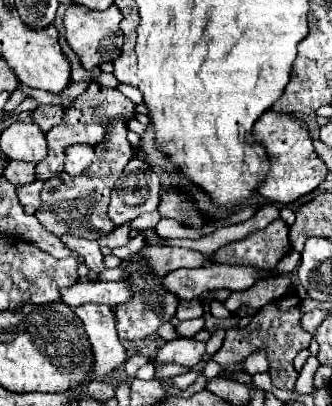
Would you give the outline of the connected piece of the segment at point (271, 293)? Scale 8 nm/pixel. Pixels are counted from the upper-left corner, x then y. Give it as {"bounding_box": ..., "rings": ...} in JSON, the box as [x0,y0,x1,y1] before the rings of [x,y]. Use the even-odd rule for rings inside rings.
{"bounding_box":[223,276,291,312],"rings":[[[275,276],[267,280],[259,280],[257,286],[251,286],[245,292],[233,292],[223,304],[229,312],[237,312],[241,306],[249,306],[253,310],[261,310],[265,304],[279,300],[291,290],[291,280],[287,276]]]}

